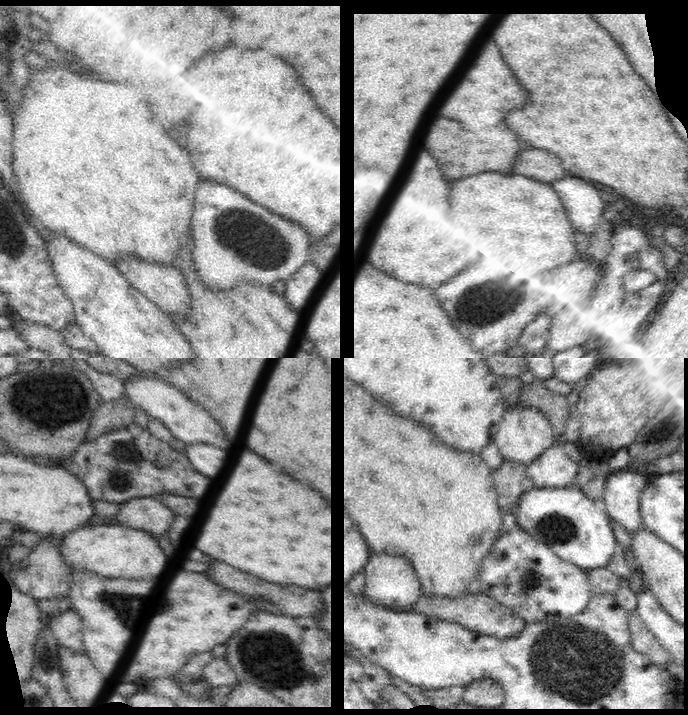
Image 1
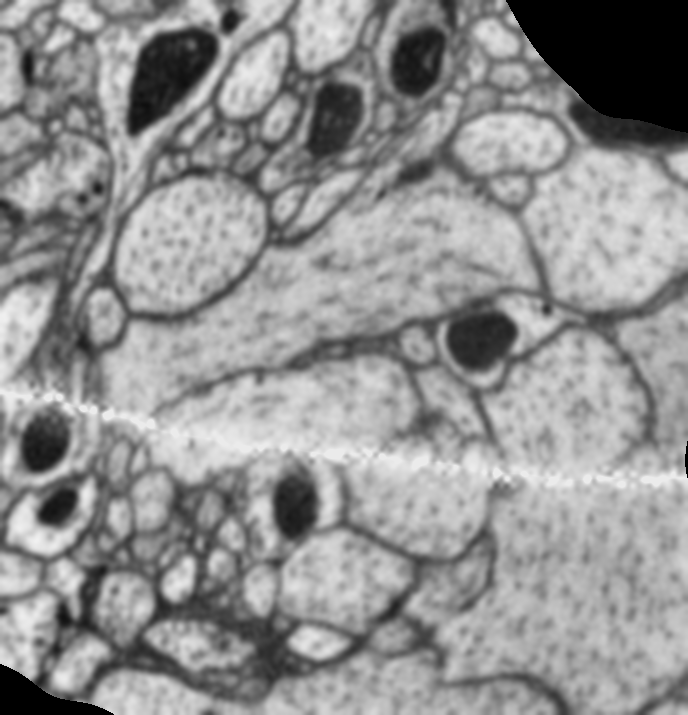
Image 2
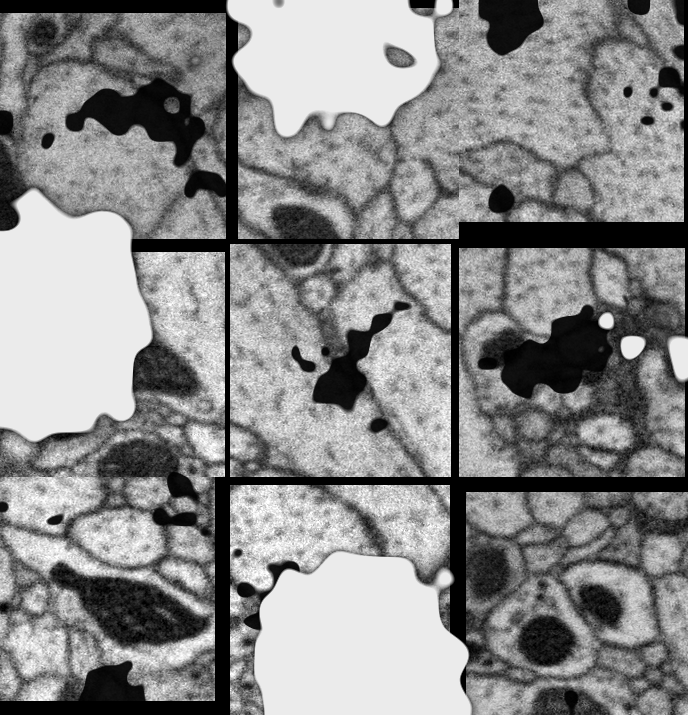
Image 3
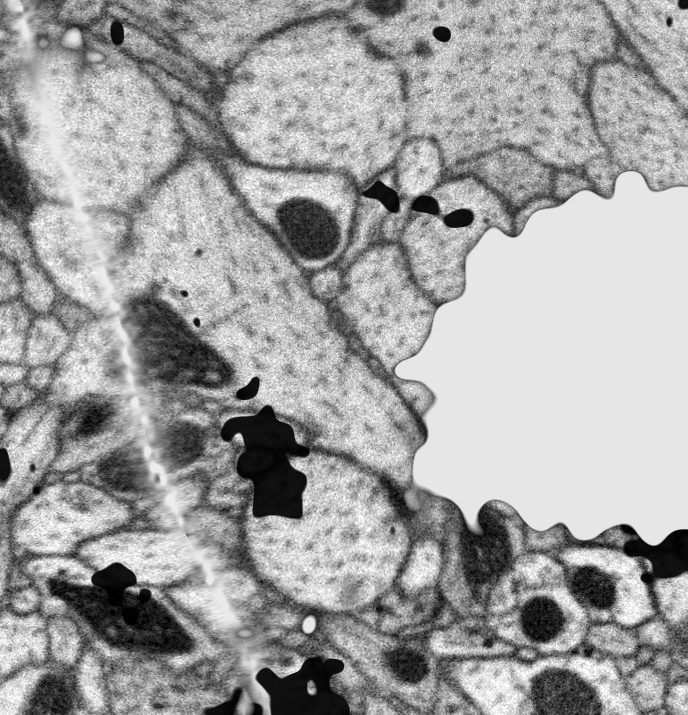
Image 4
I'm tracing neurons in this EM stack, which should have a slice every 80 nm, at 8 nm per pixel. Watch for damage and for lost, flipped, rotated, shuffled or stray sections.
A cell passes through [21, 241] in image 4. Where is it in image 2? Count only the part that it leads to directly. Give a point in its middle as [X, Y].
[509, 75]

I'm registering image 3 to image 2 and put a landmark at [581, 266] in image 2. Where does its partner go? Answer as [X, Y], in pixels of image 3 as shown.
[154, 181]

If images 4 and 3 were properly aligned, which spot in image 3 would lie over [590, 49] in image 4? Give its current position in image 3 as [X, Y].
[603, 36]

